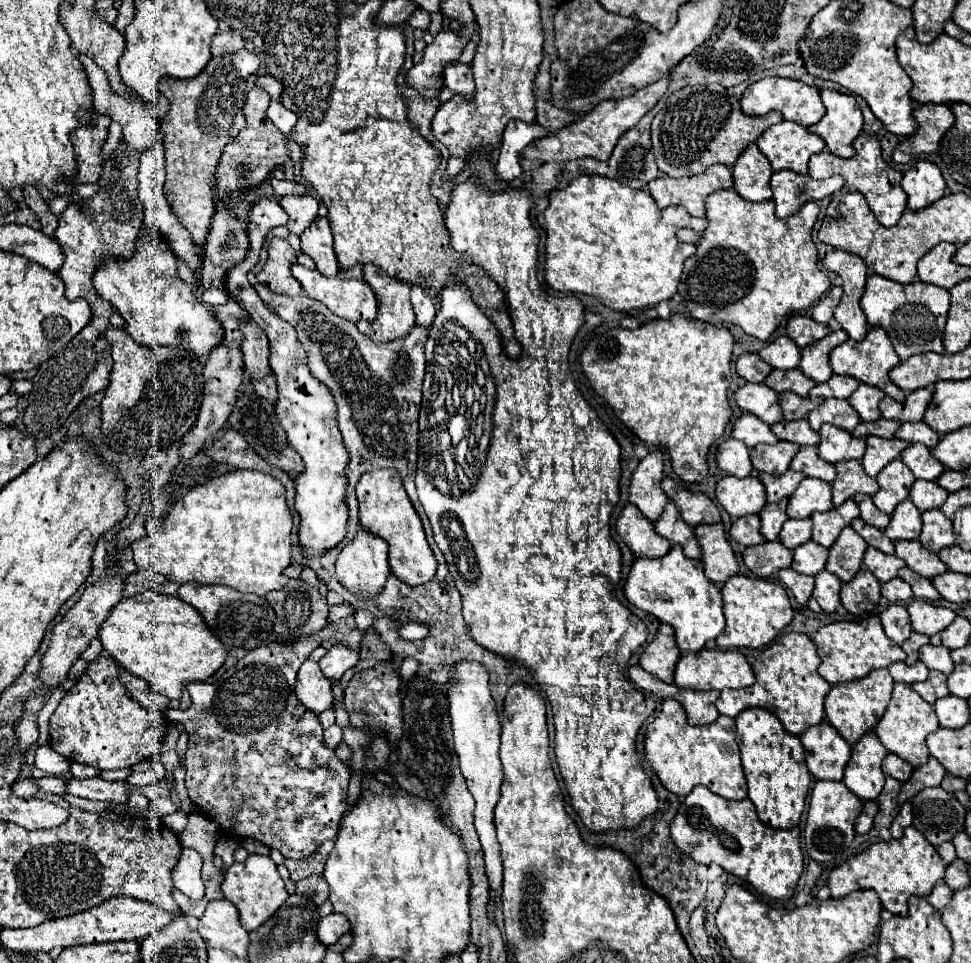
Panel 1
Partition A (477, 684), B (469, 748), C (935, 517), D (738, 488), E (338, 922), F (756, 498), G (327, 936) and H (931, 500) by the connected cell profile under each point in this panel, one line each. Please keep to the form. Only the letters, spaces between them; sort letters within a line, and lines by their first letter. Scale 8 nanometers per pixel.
A B
C
D F
E G
H

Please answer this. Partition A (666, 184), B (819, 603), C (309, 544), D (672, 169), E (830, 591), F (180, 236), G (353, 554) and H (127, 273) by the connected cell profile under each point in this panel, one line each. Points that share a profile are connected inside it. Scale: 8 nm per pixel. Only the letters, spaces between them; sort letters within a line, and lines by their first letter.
A
B E
C
D
F
G
H

